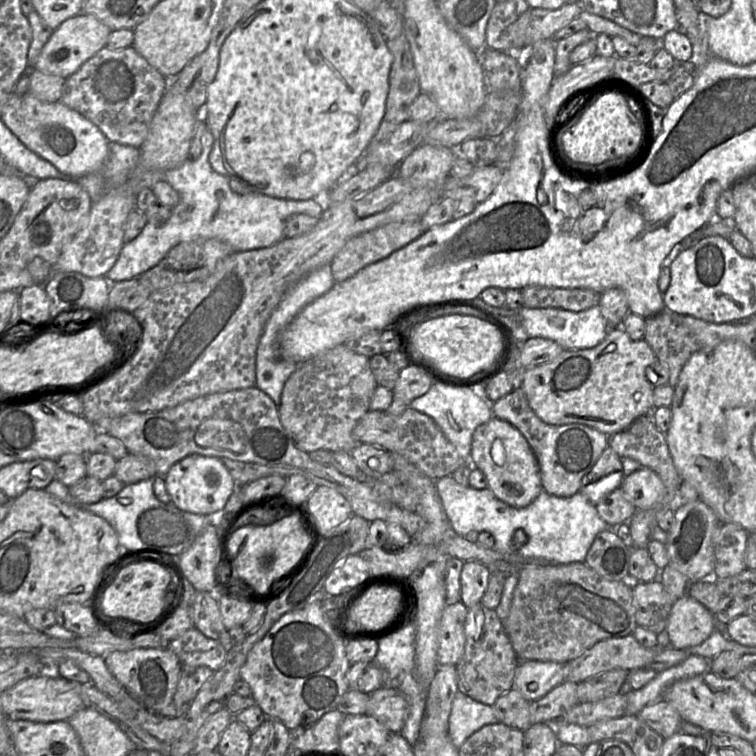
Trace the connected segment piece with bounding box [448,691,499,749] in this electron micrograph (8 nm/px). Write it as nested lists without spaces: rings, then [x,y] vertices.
[[[457,692],[449,715],[448,736],[459,749],[466,739],[485,725],[498,723],[493,706]]]

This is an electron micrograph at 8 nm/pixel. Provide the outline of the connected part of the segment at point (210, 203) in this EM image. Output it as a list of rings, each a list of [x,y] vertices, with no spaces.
[[[209,129],[202,136],[202,152],[198,159],[188,158],[180,166],[165,171],[165,180],[178,192],[179,202],[162,226],[150,222],[132,241],[125,243],[120,255],[106,274],[113,282],[139,277],[156,266],[174,246],[196,239],[214,238],[227,243],[234,252],[271,247],[285,237],[285,221],[293,214],[307,214],[320,218],[326,209],[325,197],[291,200],[260,193],[238,194],[230,187],[230,178],[213,170],[209,155],[214,137]]]

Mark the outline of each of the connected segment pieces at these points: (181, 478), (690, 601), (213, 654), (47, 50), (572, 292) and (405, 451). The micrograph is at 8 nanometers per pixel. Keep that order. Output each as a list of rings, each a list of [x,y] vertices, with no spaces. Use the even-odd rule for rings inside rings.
[[[191,454],[171,466],[164,476],[172,503],[179,509],[209,515],[221,511],[236,488],[236,482],[227,467],[216,457]]]
[[[689,596],[677,600],[665,628],[670,647],[686,650],[702,644],[715,629],[715,620],[714,614],[697,600]]]
[[[195,627],[187,630],[182,635],[172,640],[168,647],[178,656],[182,664],[182,669],[207,666],[216,672],[223,667],[228,653],[220,642],[206,637]]]
[[[80,13],[53,31],[31,69],[64,79],[74,74],[88,59],[106,47],[111,29],[91,14]]]
[[[530,286],[522,291],[523,306],[532,309],[560,308],[581,312],[599,305],[601,294],[590,289]]]
[[[408,407],[400,415],[387,411],[365,413],[353,429],[357,443],[383,447],[393,455],[400,455],[432,480],[452,475],[458,468],[469,463],[428,415]]]

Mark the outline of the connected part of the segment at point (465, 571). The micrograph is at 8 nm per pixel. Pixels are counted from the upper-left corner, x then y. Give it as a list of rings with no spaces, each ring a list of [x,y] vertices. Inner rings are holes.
[[[477,561],[464,562],[461,571],[461,601],[468,609],[481,602],[490,579],[487,565]]]

